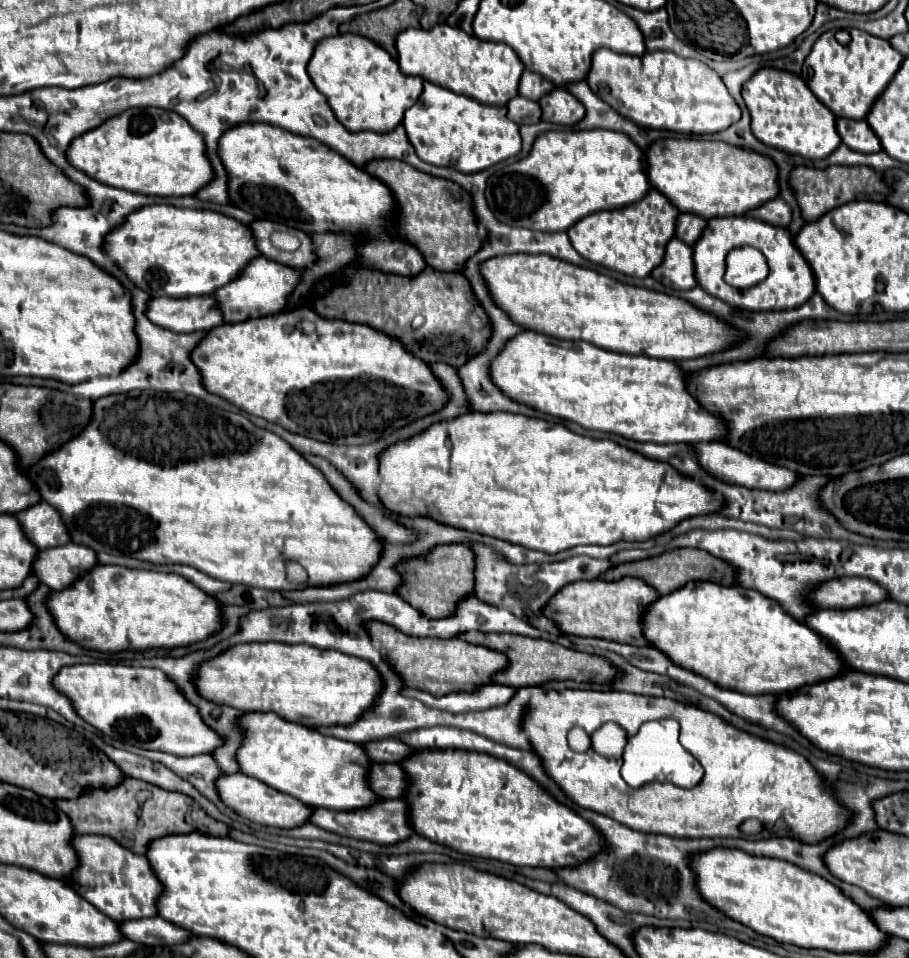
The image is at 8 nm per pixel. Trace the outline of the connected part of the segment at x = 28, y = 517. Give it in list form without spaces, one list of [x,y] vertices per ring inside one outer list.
[[[44,501],[26,511],[20,511],[16,517],[22,523],[28,539],[32,543],[36,541],[38,543],[36,547],[40,547],[40,549],[60,547],[60,545],[70,543],[68,529],[64,527],[60,513]]]

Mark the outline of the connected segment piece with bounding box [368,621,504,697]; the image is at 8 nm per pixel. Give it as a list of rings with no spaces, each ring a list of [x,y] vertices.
[[[380,621],[368,623],[368,633],[382,647],[388,663],[404,677],[408,687],[428,691],[436,697],[460,691],[476,691],[478,687],[488,685],[490,677],[500,671],[500,667],[504,667],[504,655],[498,651],[488,651],[486,647],[464,643],[462,639],[410,637]]]

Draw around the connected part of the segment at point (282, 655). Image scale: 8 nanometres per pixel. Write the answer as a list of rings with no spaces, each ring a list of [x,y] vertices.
[[[284,643],[236,645],[216,659],[202,663],[196,675],[196,685],[200,695],[204,695],[208,701],[230,705],[240,711],[276,711],[276,715],[282,719],[292,719],[294,723],[304,723],[312,729],[356,723],[356,719],[360,719],[382,693],[382,677],[372,663],[340,651],[322,651],[310,645]]]

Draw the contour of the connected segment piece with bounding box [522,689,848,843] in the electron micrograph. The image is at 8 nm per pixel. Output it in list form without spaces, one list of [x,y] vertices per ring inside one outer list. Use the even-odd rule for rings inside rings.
[[[562,689],[562,691],[548,693],[544,701],[532,703],[524,717],[522,727],[524,727],[524,735],[530,737],[532,741],[532,749],[542,757],[546,773],[564,789],[564,793],[574,803],[578,803],[584,809],[592,809],[602,815],[608,815],[636,831],[660,833],[660,835],[672,835],[672,837],[746,837],[752,841],[780,837],[780,835],[798,835],[802,843],[820,843],[836,835],[844,827],[848,827],[848,811],[844,811],[844,807],[836,803],[836,795],[832,795],[832,787],[828,787],[826,777],[820,775],[804,755],[796,753],[790,747],[740,731],[730,723],[726,723],[722,717],[688,703],[680,703],[666,697],[658,697],[658,699],[644,697],[644,695],[624,693],[624,691],[602,693],[592,689],[588,691]],[[664,717],[672,717],[680,723],[682,747],[704,767],[704,779],[694,789],[680,789],[668,783],[652,783],[640,789],[632,789],[620,777],[618,759],[604,759],[600,755],[580,755],[572,751],[566,741],[566,735],[572,727],[582,727],[588,735],[592,735],[604,723],[612,721],[620,725],[628,735],[634,735],[644,721],[654,721]],[[750,817],[756,817],[758,821],[762,821],[764,831],[760,835],[752,837],[740,831],[740,825]]]

